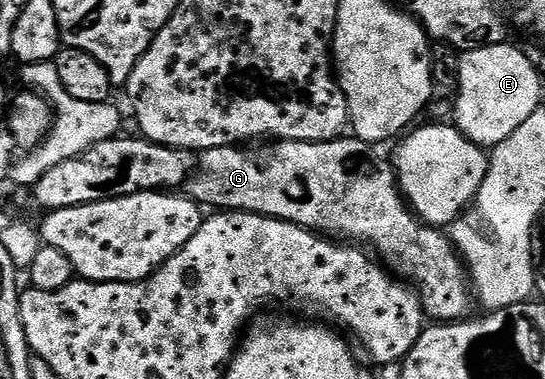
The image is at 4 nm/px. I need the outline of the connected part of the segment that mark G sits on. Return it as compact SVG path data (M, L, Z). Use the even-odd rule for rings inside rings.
M344 137L342 139L334 139L333 141L325 141L324 143L310 143L309 141L285 139L276 142L274 145L259 145L256 147L259 147L256 151L247 151L251 149L240 149L238 146L232 145L230 147L214 147L213 149L202 152L197 159L195 174L192 175L185 184L185 194L187 198L195 200L196 203L207 209L252 211L258 215L268 215L274 219L284 219L290 223L296 223L302 227L307 227L310 231L318 231L328 237L334 237L339 241L354 241L359 245L368 245L367 243L371 243L372 248L370 247L370 250L374 252L398 278L413 285L415 290L418 291L419 300L423 303L423 310L428 320L438 321L439 323L458 323L466 320L468 316L470 316L467 314L471 311L473 291L469 286L469 272L457 250L456 244L454 242L450 243L450 241L443 236L446 234L444 234L440 228L433 227L431 224L423 222L423 220L411 210L407 200L403 198L403 192L399 190L399 181L394 166L392 166L388 160L386 163L386 161L375 152L378 150L376 150L372 144L362 143L359 139L354 137Z

